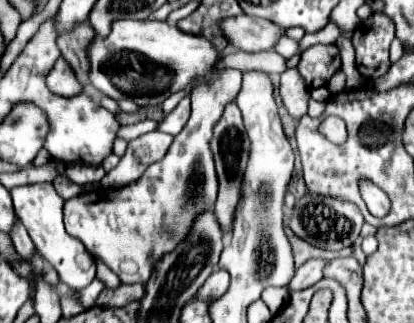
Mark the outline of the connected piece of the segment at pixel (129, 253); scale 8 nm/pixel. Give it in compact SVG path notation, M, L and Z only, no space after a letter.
M223 69L217 83L209 83L209 87L193 87L191 117L161 161L149 165L137 181L125 187L87 191L65 201L67 233L103 261L121 283L147 283L161 257L175 251L191 233L195 219L213 207L217 197L211 153L213 127L221 119L225 105L235 101L239 89L241 71L237 69Z

